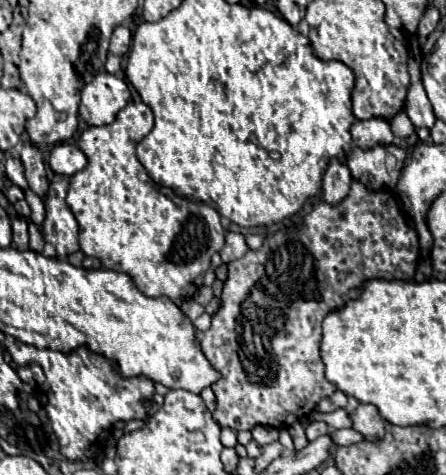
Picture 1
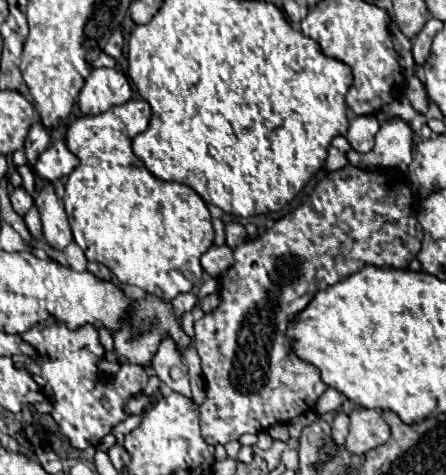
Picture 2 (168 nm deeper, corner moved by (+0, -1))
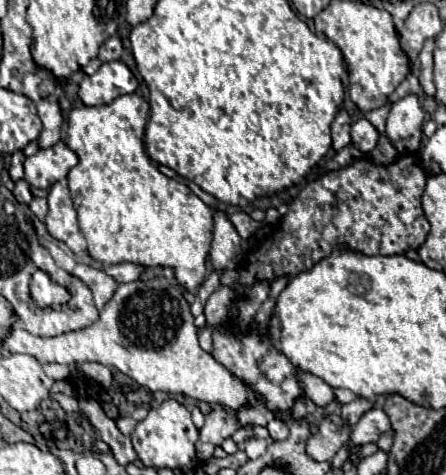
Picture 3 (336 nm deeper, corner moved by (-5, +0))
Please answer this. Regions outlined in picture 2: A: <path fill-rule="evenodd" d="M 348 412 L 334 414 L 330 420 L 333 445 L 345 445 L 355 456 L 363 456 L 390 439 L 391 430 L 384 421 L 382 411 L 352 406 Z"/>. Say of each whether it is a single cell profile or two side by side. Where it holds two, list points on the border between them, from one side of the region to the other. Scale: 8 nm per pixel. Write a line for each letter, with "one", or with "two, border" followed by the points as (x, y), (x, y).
A: two, border (348, 412), (348, 431), (345, 437), (345, 444)

